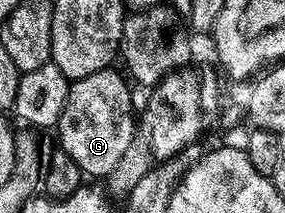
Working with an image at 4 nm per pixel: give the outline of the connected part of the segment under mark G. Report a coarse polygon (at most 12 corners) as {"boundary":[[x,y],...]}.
{"boundary":[[118,70],[76,79],[55,127],[82,175],[112,175],[138,133]]}

